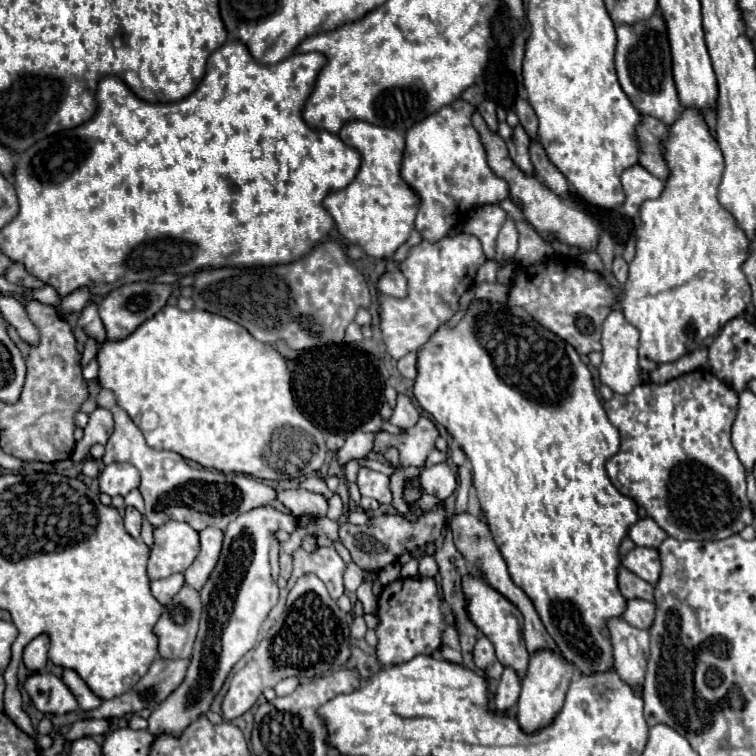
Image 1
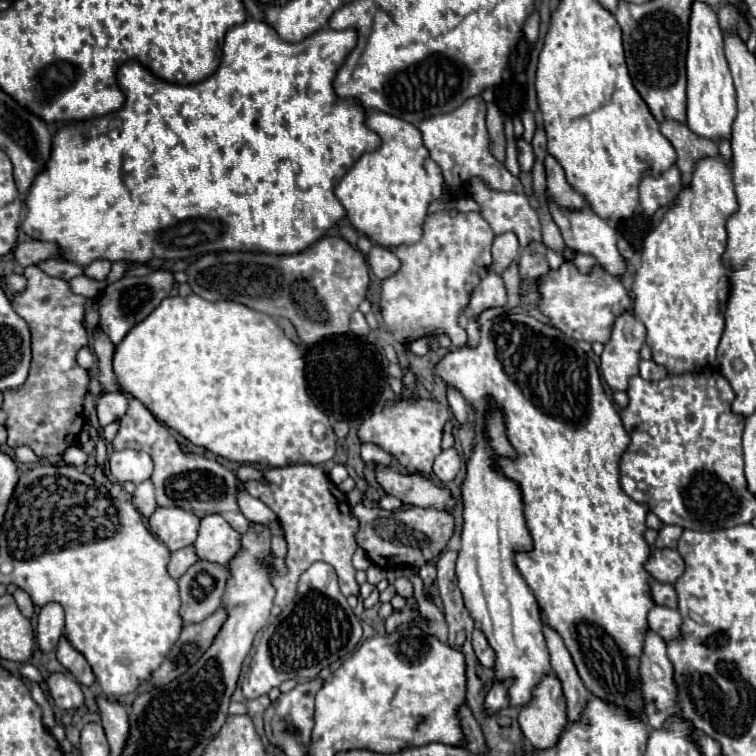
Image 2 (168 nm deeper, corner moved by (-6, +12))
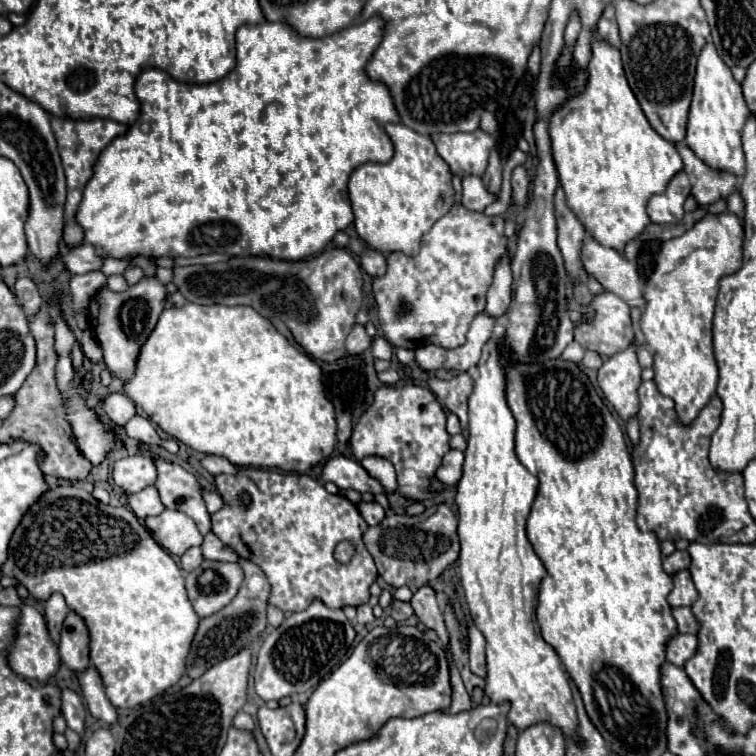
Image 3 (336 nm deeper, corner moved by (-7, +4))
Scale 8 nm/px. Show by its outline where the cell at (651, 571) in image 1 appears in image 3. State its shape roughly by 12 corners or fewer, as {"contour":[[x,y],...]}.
{"contour":[[689,570],[673,576],[669,604],[693,606],[697,590]]}

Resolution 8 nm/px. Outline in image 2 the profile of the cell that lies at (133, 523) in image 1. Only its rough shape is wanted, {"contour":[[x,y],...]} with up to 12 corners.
{"contour":[[150,480],[136,486],[132,504],[142,516],[156,510],[154,486]]}

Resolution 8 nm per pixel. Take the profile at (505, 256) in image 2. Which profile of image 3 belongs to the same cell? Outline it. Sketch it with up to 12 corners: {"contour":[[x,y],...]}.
{"contour":[[509,256],[497,264],[485,314],[499,318],[511,302]]}

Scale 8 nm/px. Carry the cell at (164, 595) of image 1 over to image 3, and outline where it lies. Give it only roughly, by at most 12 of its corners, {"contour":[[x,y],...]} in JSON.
{"contour":[[189,548],[181,556],[185,572],[195,570],[201,562],[201,548]]}

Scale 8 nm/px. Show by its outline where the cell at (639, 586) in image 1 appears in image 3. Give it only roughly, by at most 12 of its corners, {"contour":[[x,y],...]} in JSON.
{"contour":[[673,608],[681,634],[697,634],[699,622],[691,608]]}

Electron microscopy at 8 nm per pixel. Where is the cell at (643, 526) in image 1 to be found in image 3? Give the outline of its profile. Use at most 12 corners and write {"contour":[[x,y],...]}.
{"contour":[[677,550],[663,558],[669,576],[691,566],[691,556]]}

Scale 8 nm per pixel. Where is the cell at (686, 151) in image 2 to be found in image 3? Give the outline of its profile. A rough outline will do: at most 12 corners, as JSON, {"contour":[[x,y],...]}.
{"contour":[[677,144],[691,194],[701,206],[727,202],[745,220],[739,180],[701,162],[687,144]]}

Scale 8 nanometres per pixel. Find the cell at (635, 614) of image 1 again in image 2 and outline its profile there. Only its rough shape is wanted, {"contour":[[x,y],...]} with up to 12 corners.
{"contour":[[652,606],[648,612],[650,630],[664,640],[678,636],[678,610]]}

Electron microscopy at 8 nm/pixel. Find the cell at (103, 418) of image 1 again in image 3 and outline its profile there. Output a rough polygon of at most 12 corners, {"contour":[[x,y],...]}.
{"contour":[[109,394],[103,410],[115,426],[135,416],[135,404],[125,394]]}

